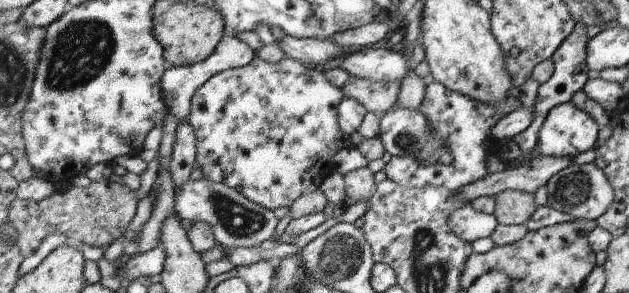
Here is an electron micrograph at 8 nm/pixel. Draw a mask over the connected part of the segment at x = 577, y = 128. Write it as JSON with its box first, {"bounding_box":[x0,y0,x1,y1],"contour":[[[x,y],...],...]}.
{"bounding_box":[538,102,598,157],"contour":[[[573,102],[554,107],[539,131],[538,149],[542,156],[576,157],[597,147],[598,125]]]}

